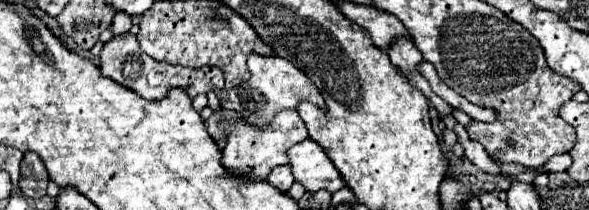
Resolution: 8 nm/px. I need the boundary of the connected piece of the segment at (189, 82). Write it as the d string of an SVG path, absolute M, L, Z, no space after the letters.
M123 34L123 36L113 36L111 42L107 42L101 50L101 58L99 58L99 70L105 78L111 78L113 82L127 86L129 90L133 90L135 94L139 94L145 100L163 100L169 90L173 88L183 88L189 98L195 98L197 94L209 92L209 90L221 90L223 88L223 72L203 66L203 70L187 70L183 66L171 66L165 62L157 62L151 56L147 56L137 38L133 34Z

